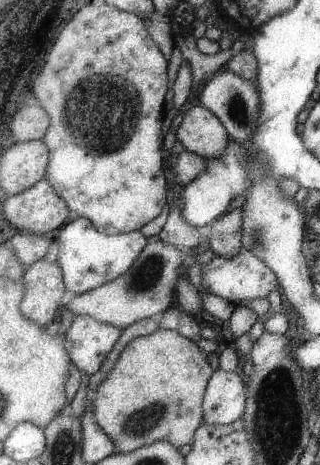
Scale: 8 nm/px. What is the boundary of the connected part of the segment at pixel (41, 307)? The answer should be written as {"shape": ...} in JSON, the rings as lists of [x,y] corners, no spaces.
{"shape":[[[53,255],[38,260],[26,270],[23,282],[26,295],[21,305],[22,313],[46,327],[59,317],[68,297],[61,265]]]}

